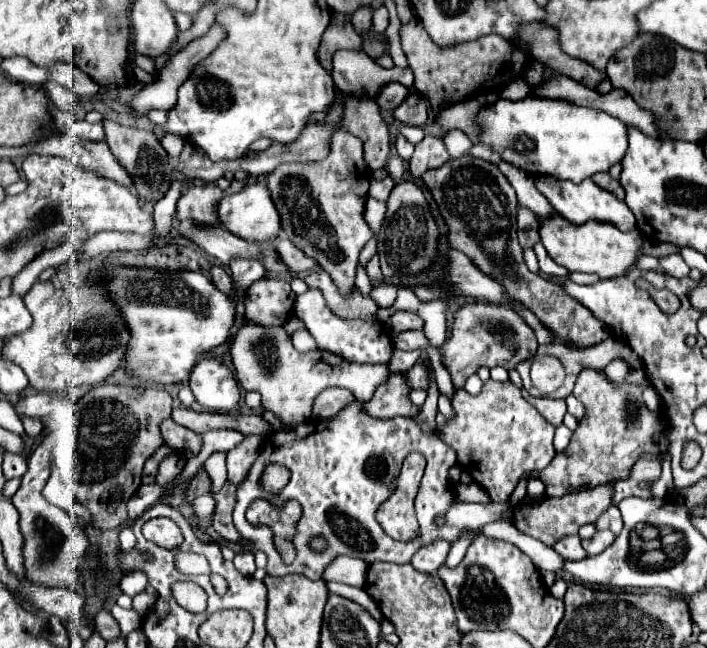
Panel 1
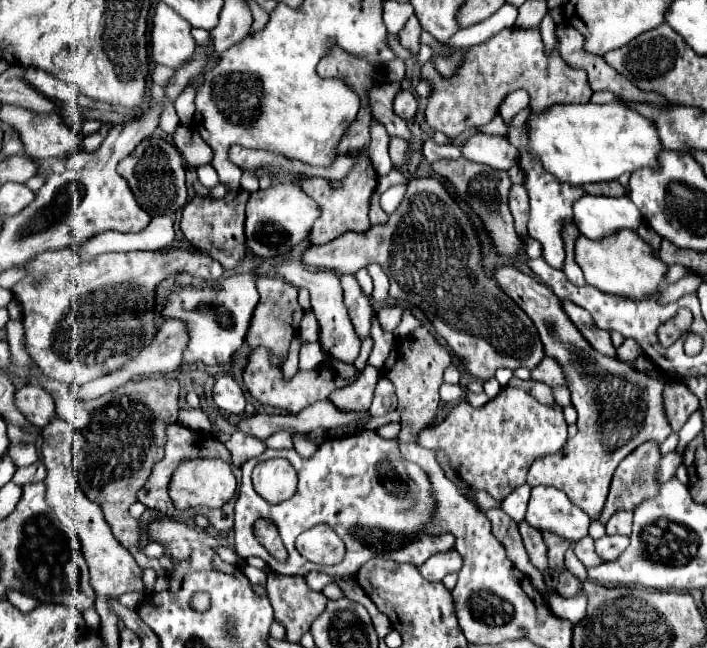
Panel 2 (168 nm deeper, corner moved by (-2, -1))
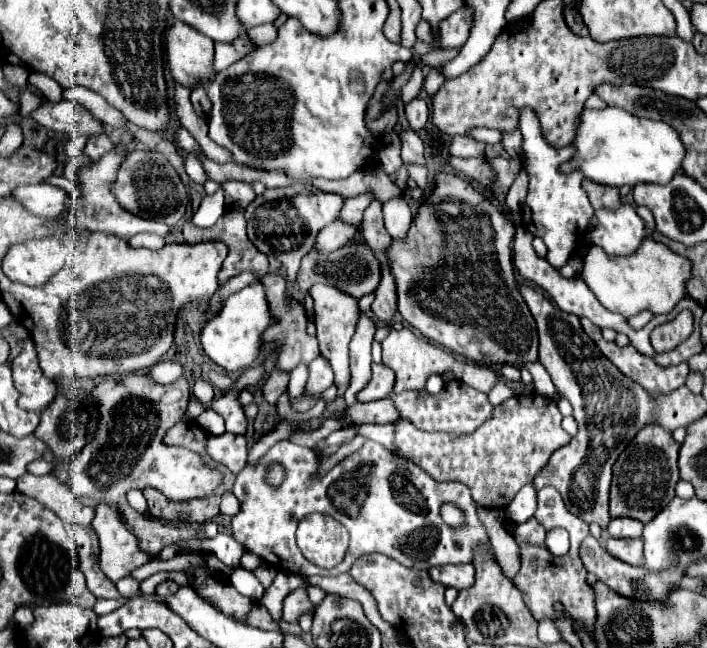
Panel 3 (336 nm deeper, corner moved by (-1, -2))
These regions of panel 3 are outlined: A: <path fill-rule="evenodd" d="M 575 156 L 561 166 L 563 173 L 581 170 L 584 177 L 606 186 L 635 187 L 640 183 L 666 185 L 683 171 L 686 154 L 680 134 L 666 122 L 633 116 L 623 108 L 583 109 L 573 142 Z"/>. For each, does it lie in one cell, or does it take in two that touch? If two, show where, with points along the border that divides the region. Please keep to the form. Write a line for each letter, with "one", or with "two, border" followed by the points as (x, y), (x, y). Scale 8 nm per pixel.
A: one

